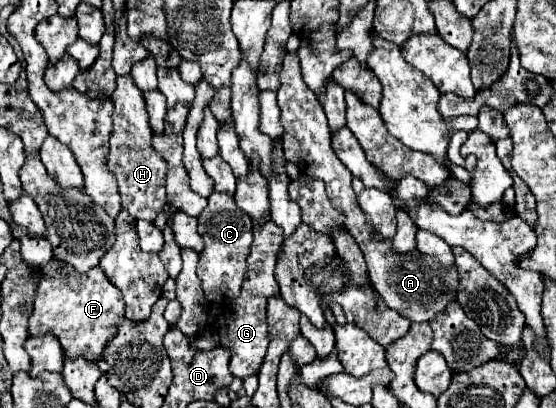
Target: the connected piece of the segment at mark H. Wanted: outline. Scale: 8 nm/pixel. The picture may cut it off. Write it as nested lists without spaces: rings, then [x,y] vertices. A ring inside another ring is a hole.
[[[121,75],[117,77],[117,89],[113,91],[111,101],[115,105],[115,111],[113,111],[113,131],[111,131],[111,141],[109,141],[111,151],[107,157],[107,167],[117,179],[123,209],[127,209],[133,219],[155,221],[155,217],[167,205],[165,201],[167,163],[151,145],[153,131],[147,121],[145,99],[141,91],[133,87],[133,79],[129,79],[129,75]]]

